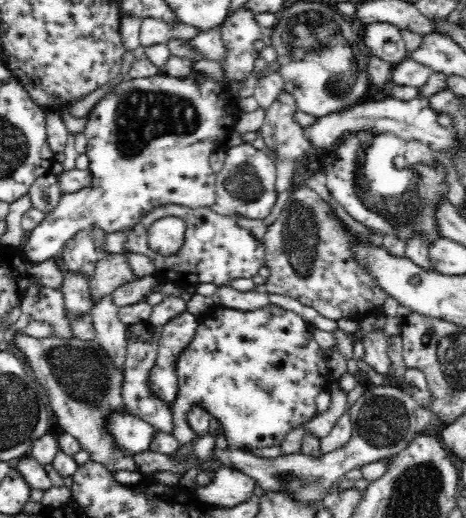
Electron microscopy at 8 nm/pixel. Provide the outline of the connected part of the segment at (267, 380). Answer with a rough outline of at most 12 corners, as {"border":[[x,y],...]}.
{"border":[[217,308],[176,359],[229,448],[280,446],[333,381],[295,312]]}

